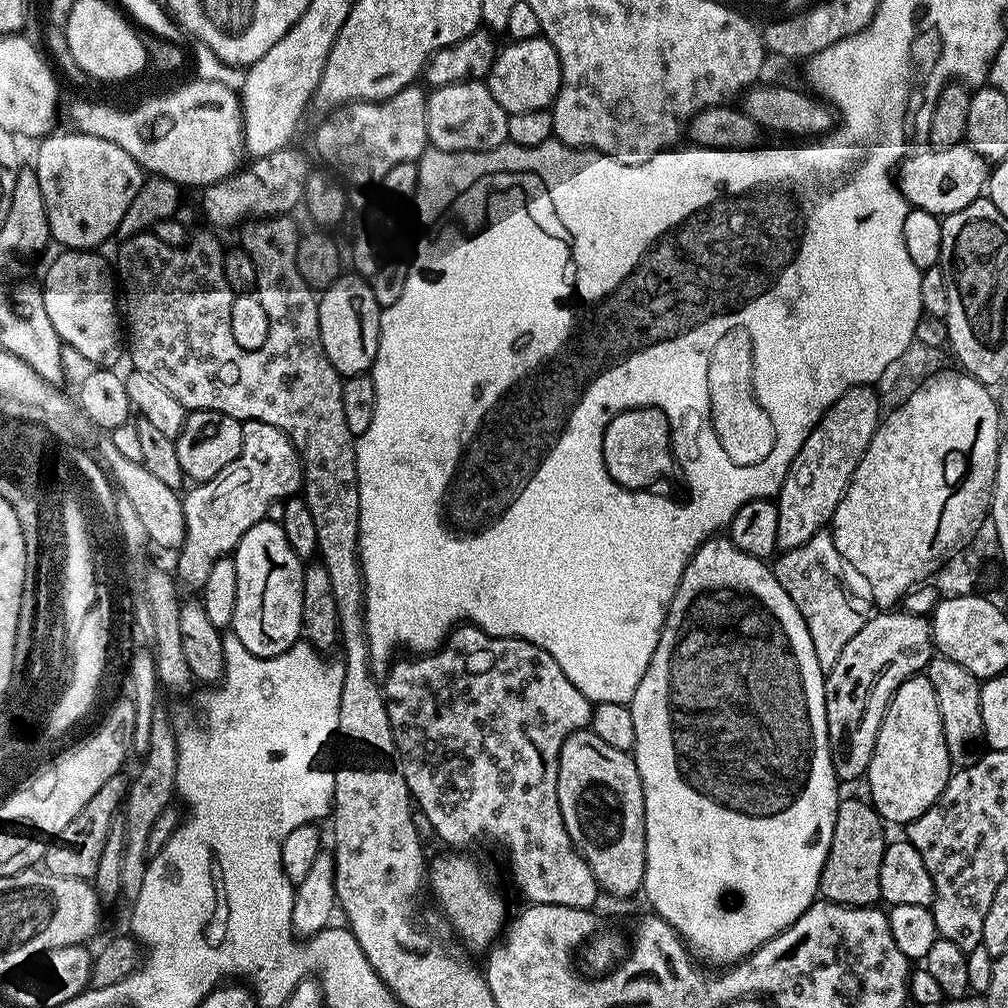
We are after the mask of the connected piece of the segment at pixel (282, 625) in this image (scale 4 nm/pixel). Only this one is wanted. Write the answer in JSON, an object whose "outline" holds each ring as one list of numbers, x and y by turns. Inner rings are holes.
{"outline":[[266,519,258,521,250,526,250,530,246,530,246,534,242,534,234,559,238,570,238,602,234,606,231,631,240,639,242,646,250,650,252,656,282,654,302,636,302,578,305,565,294,554,294,550,290,550,284,527]]}

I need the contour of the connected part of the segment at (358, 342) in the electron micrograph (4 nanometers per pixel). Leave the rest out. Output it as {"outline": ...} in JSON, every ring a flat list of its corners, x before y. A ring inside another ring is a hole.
{"outline":[[341,274,329,288,319,293,318,299,318,330,326,358,341,377,365,375,376,361,380,341,382,306,374,298,374,290,370,290,361,276]]}

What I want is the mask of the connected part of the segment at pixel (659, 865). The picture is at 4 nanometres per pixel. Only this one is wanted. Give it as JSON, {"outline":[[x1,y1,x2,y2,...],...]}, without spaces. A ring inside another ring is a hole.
{"outline":[[720,534,720,535,717,535,717,536,716,536,716,537,715,537,715,538,709,538,709,539,707,539,707,540,705,540,705,541,704,541,704,543,703,543,703,544,701,544,701,546,700,546,700,549,698,549,698,550,697,550,697,551,696,551,696,552,695,552,695,553,694,553,694,554,693,554,693,556,692,556,692,557,690,557,690,559,689,559,689,560,688,560,688,565,687,565,687,566,686,566,686,570,685,570,685,571,684,571,684,573,683,573,683,574,682,574,682,578,681,578,681,579,680,579,680,581,679,581,679,582,678,582,678,590,677,590,677,591,676,591,676,593,675,593,675,594,674,594,674,598,673,598,673,599,672,599,672,601,671,601,671,602,670,602,670,606,669,606,669,607,668,607,668,617,667,617,667,618,665,618,665,620,664,620,664,629,663,629,663,630,662,630,662,634,661,634,661,635,660,635,660,637,659,637,659,638,658,638,658,646,657,646,657,647,656,647,656,649,655,649,655,650,654,650,654,654,653,654,653,655,652,655,652,657,651,657,651,658,650,658,650,666,649,666,649,667,648,667,648,669,647,669,647,670,646,670,646,674,645,674,645,675,644,675,644,677,643,677,643,678,642,678,642,682,638,682,638,686,637,686,637,687,636,687,636,693,635,693,635,694,634,694,634,698,633,698,633,699,632,699,632,701,630,701,630,707,631,707,631,710,632,710,632,713,633,713,633,714,634,714,634,746,633,746,633,747,632,747,632,750,631,750,631,753,630,753,630,754,631,754,631,756,632,756,632,757,634,757,634,759,636,759,636,765,637,765,637,766,638,766,638,774,639,774,639,775,640,775,640,777,641,777,641,778,642,778,642,790,643,790,643,791,644,791,644,837,645,837,645,838,646,838,646,854,645,854,645,855,644,855,644,886,643,886,643,889,642,889,642,892,643,892,643,895,645,895,645,894,646,894,646,895,648,895,648,900,649,900,649,902,650,902,650,903,652,903,652,908,651,908,651,911,652,911,652,912,653,912,653,913,655,913,655,915,658,915,658,916,661,916,661,918,662,918,662,919,663,919,663,920,664,920,664,921,666,921,666,923,667,923,667,924,668,924,668,925,669,925,669,926,671,926,671,927,672,927,672,928,673,928,673,929,674,929,674,930,675,930,675,932,677,932,677,933,678,933,678,935,680,935,680,938,681,938,681,940,683,940,683,941,684,941,684,943,685,943,685,944,687,944,687,946,688,946,688,950,689,950,689,952,691,952,691,953,692,953,692,955,693,955,693,957,695,957,695,959,696,959,696,960,697,960,697,961,700,961,700,962,703,962,703,960,705,960,705,962,706,962,706,963,708,963,708,964,705,964,705,965,708,965,708,966,727,966,727,965,730,965,730,964,734,964,734,963,736,963,736,961,737,961,737,960,742,960,742,959,744,959,744,957,746,957,746,956,748,956,748,955,749,955,749,954,750,954,750,953,752,953,752,952,753,952,753,951,754,951,754,950,758,950,758,949,759,949,759,948,761,948,761,946,762,946,762,945,763,945,763,944,764,944,764,943,766,943,766,942,767,942,767,941,768,941,768,940,769,940,769,939,770,939,770,938,774,938,774,937,775,937,775,936,777,936,777,935,778,935,778,933,779,933,779,932,781,932,781,931,782,931,782,930,786,930,786,929,787,929,787,928,788,928,788,927,790,927,790,925,792,925,792,923,794,923,794,921,796,921,796,919,798,919,798,917,800,917,800,916,801,916,801,915,802,915,802,914,803,914,803,913,804,913,804,911,805,911,805,910,806,910,806,909,808,909,808,907,809,907,809,906,811,906,811,904,814,904,814,903,816,903,816,901,817,901,817,899,818,899,818,893,819,893,819,890,820,890,820,875,821,875,821,874,822,874,822,866,823,866,823,865,824,865,824,863,825,863,825,862,826,862,826,854,827,854,827,853,828,853,828,851,829,851,829,850,830,850,830,838,834,838,834,822,835,822,835,821,836,821,836,807,837,807,837,806,838,806,838,805,840,805,840,801,841,801,841,797,840,797,840,796,839,796,839,795,837,795,837,796,836,796,836,787,838,787,838,781,837,781,837,778,836,778,836,775,835,775,835,774,834,774,834,766,833,766,833,765,832,765,832,759,831,759,831,758,830,758,830,746,829,746,829,745,828,745,828,731,827,731,827,730,826,730,826,698,825,698,825,697,824,697,824,681,825,681,825,679,826,679,826,674,825,674,825,673,824,673,824,672,823,672,823,671,822,671,822,669,820,669,820,667,819,667,819,666,818,666,818,657,817,657,817,656,815,656,815,655,814,655,814,642,810,642,810,630,806,630,806,622,802,622,802,614,798,614,798,606,794,606,794,602,790,602,790,594,786,594,786,590,782,590,782,586,781,586,781,585,780,585,780,583,779,583,779,582,778,582,778,578,777,578,777,577,776,577,776,573,775,573,775,571,773,571,773,569,772,569,772,568,771,568,771,567,769,567,769,565,768,565,768,564,767,564,767,563,765,563,765,561,763,561,763,560,759,560,759,559,758,559,758,558,754,558,754,557,753,557,753,556,751,556,751,555,750,555,750,554,746,554,746,553,745,553,745,552,743,552,743,551,742,551,742,550,738,550,738,546,734,546,734,542,733,542,733,541,732,541,732,540,730,540,730,539,728,539,728,537,727,537,727,535,724,535,724,534]]}

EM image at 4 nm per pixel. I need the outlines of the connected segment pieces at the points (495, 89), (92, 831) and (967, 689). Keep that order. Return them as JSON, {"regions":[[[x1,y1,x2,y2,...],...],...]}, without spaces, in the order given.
{"regions":[[[543,35,514,40,505,45,497,51,486,81,490,94,494,94,494,102,510,114,522,110,551,109,562,82,562,66,554,46]],[[117,774,105,782,100,789,78,810,77,816,51,841,48,849,44,852,42,861,43,871,50,874,58,874,58,878,78,878,79,880,91,881,98,870,98,862,102,855,102,849,106,847,106,834,110,832,110,822,114,820,121,809,125,796,128,795,129,777]],[[939,654,933,655,932,661,928,663,926,675,930,686,934,686,934,694,938,698,946,750,950,754,953,765,963,766,974,763,981,755,984,744,980,702,981,681,977,680,974,674,970,674,966,666,958,662,950,662,950,658]]]}

